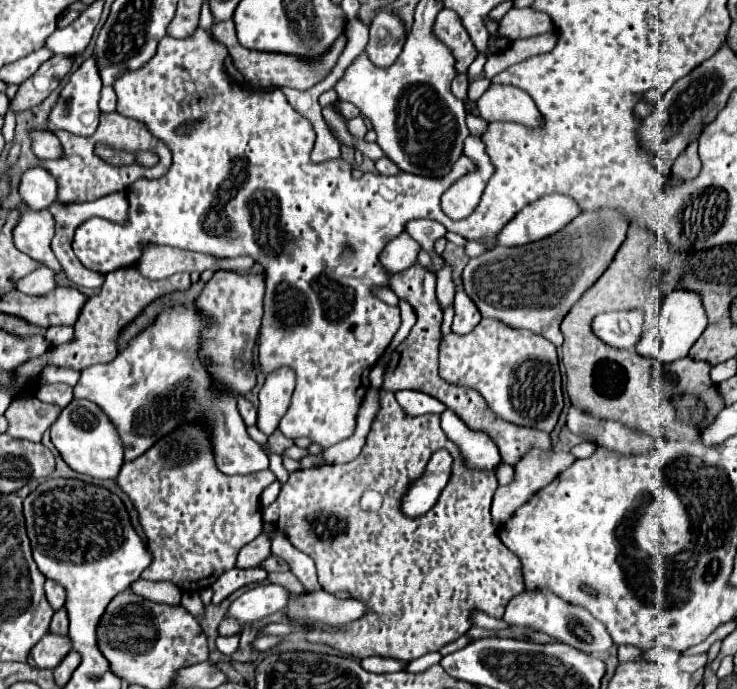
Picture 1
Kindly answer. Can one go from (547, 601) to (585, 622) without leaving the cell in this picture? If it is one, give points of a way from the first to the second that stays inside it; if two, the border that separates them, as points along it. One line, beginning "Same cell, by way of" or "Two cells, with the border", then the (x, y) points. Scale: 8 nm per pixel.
Same cell, by way of (567, 612)

